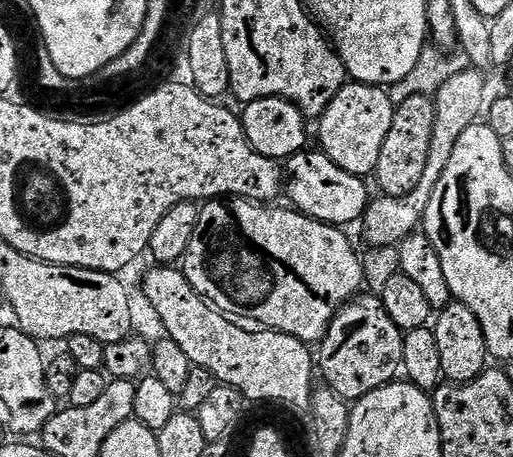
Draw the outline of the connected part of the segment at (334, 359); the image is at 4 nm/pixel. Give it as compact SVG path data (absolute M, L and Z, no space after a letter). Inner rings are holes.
M361 294L342 304L329 329L319 341L315 364L324 387L342 396L346 402L363 399L371 390L394 383L402 371L403 333L387 314L380 299L373 294ZM321 348L321 349L320 349Z

